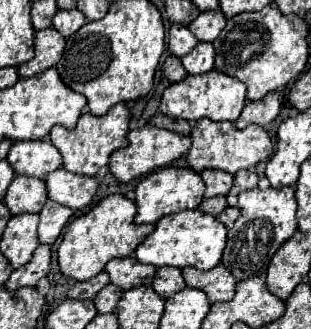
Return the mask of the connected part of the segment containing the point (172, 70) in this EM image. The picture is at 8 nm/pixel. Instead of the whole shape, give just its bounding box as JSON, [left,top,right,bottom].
[162,55,188,83]

